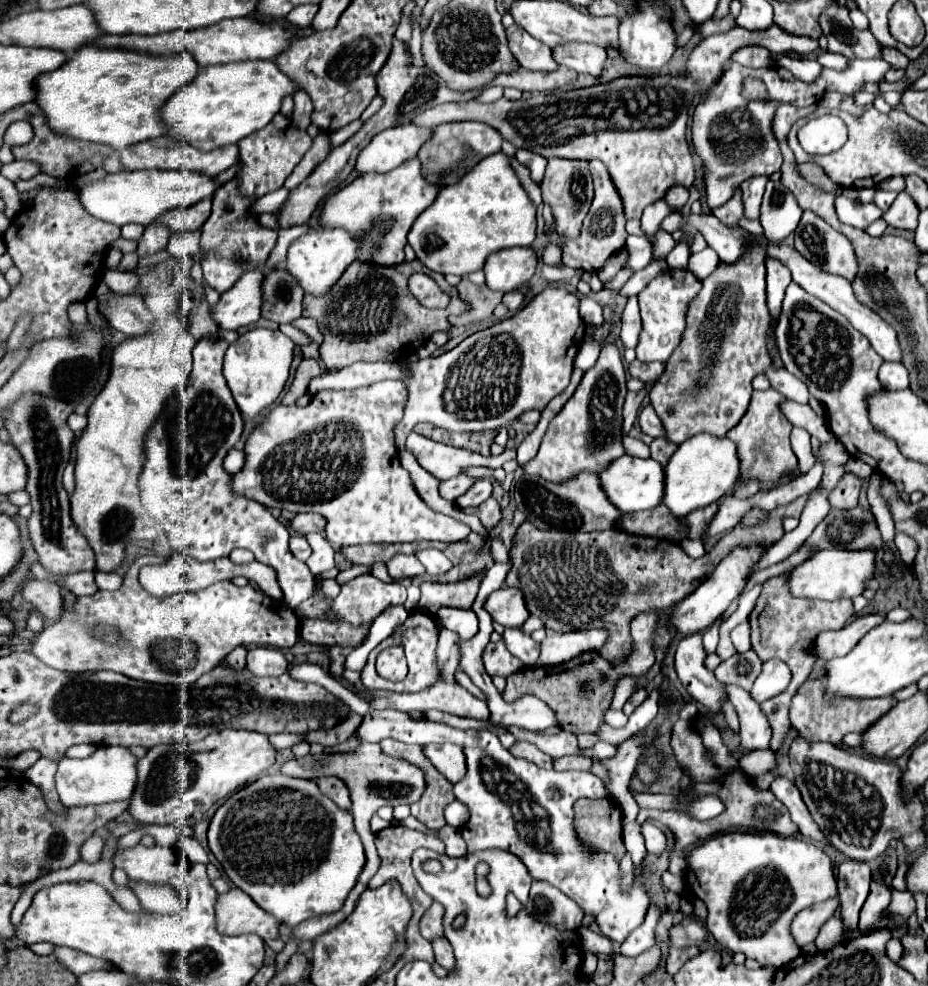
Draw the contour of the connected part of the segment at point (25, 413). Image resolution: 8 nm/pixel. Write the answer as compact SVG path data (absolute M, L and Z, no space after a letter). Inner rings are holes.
M23 395L5 413L5 429L9 431L13 445L21 451L29 467L27 493L31 495L33 505L33 515L29 517L31 541L35 551L39 553L41 565L53 571L55 575L67 575L95 567L93 549L71 521L69 495L61 483L61 475L69 461L73 445L73 431L67 425L67 417L71 413L73 403L65 403L43 395Z

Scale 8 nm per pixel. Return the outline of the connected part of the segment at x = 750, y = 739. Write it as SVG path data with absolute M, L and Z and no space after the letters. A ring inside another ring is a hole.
M723 685L723 689L729 701L735 705L741 723L739 745L748 749L769 749L771 729L761 707L751 699L751 695L745 689L739 689L739 685Z

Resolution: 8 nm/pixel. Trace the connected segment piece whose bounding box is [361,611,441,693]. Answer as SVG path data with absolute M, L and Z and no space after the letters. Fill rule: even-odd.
M409 613L409 617L405 619L405 623L401 623L399 627L395 627L395 631L383 639L371 653L369 653L369 659L367 659L367 665L365 669L361 671L361 681L367 689L383 689L383 691L393 691L393 693L419 693L423 689L429 689L433 687L439 679L441 679L441 671L437 667L437 655L435 655L435 647L437 647L437 639L439 639L439 627L435 623L435 619L427 613ZM397 643L403 643L405 647L405 655L407 655L407 663L409 663L409 673L403 681L385 681L383 677L379 677L379 673L375 671L375 657L379 654L381 649L389 647L389 645L397 645Z

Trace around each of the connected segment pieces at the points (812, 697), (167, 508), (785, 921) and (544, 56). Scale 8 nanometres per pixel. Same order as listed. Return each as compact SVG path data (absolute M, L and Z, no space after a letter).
M825 677L805 681L799 691L793 697L789 719L791 725L797 729L801 737L807 741L823 741L831 745L841 745L843 737L847 733L865 733L877 717L883 717L889 713L889 709L895 705L893 697L879 697L869 701L837 701L837 705L825 705Z
M203 339L195 345L193 349L193 375L189 385L181 391L175 393L155 425L151 427L147 439L145 439L145 467L139 479L141 487L141 503L145 511L159 521L159 525L165 529L171 547L179 553L191 555L199 561L209 561L217 559L223 555L229 555L231 549L241 547L247 549L255 555L257 561L271 565L277 569L279 585L285 593L285 603L291 607L291 595L297 595L297 599L307 599L313 595L315 587L315 575L309 571L309 567L295 559L293 553L289 551L289 531L287 527L277 521L267 507L259 505L253 499L245 499L239 493L233 493L229 487L231 475L223 469L223 457L225 453L239 441L241 431L243 431L243 417L241 411L237 409L237 403L233 401L233 395L227 387L227 381L223 377L223 357L225 349L229 347L227 341L221 339Z
M719 833L705 843L697 845L687 857L689 891L701 897L707 905L707 931L729 951L741 951L745 957L757 959L761 965L781 967L793 957L781 957L781 935L789 935L789 921L805 907L813 903L837 897L837 879L831 859L823 849L813 843L801 843L795 837L779 835L753 835L753 833Z
M513 23L507 29L507 41L509 41L509 51L519 61L521 67L527 67L527 69L533 69L533 71L553 71L553 69L557 69L557 63L553 59L551 49L547 45L541 45L541 41L531 37L517 23Z

